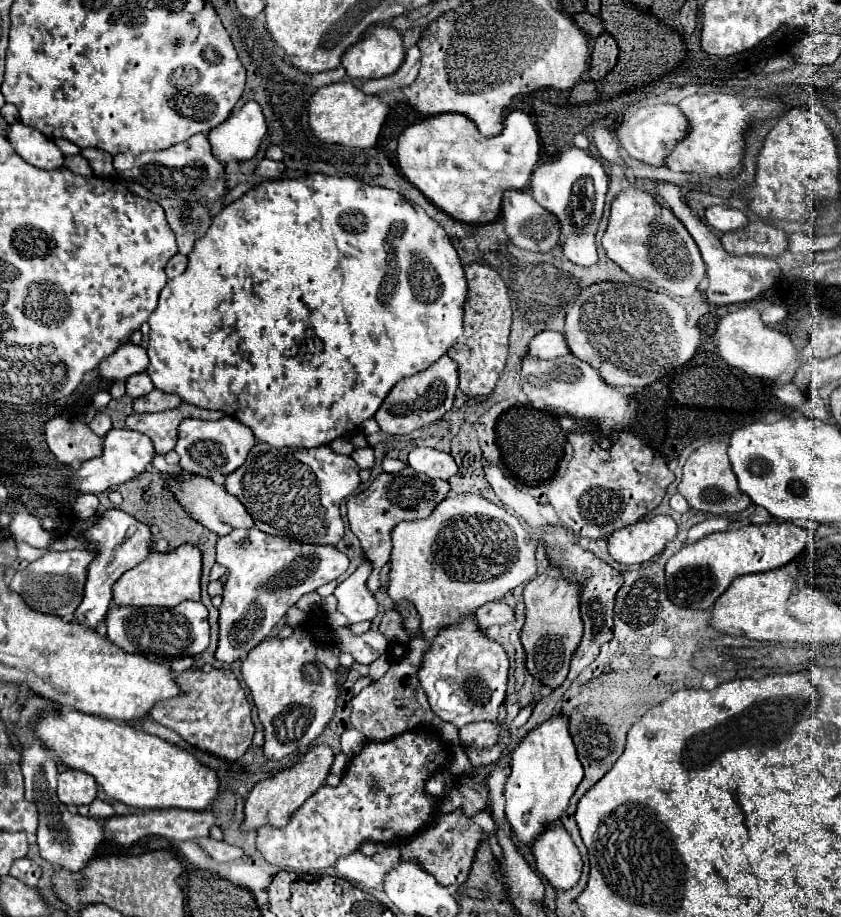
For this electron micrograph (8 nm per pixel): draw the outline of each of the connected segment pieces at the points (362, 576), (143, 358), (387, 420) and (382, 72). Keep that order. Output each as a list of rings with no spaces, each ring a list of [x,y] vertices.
[[[364,557],[358,569],[334,591],[334,597],[338,599],[338,611],[348,617],[348,623],[372,621],[378,615],[378,603],[374,595],[366,589],[366,581],[372,569],[372,563]]]
[[[124,343],[112,355],[100,361],[98,371],[104,381],[126,381],[130,375],[144,373],[148,363],[150,361],[142,345]]]
[[[444,355],[428,371],[416,373],[414,377],[396,383],[396,387],[384,399],[382,407],[376,411],[374,419],[378,421],[380,429],[388,435],[408,435],[428,423],[438,421],[446,411],[450,411],[456,389],[458,389],[458,367],[448,355]]]
[[[384,23],[372,25],[360,41],[342,55],[342,67],[354,81],[378,79],[392,75],[404,61],[400,33]]]

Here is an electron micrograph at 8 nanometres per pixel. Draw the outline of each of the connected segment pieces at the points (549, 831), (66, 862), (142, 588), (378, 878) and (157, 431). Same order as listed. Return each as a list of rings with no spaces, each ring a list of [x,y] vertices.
[[[548,823],[532,841],[538,871],[556,887],[570,889],[580,879],[582,859],[568,831],[560,823]]]
[[[32,697],[26,699],[20,717],[16,721],[14,733],[20,737],[20,743],[24,745],[22,751],[22,775],[26,781],[26,799],[36,805],[38,809],[38,847],[40,847],[40,857],[48,861],[54,867],[62,867],[66,871],[78,873],[82,871],[98,851],[98,845],[104,841],[104,819],[96,817],[84,817],[84,815],[74,815],[68,811],[68,807],[56,797],[56,763],[54,757],[36,743],[36,737],[32,735],[32,725],[30,719],[40,713],[40,711],[56,711],[52,703],[48,703],[42,697]]]
[[[182,545],[170,553],[152,553],[126,571],[112,589],[112,601],[120,607],[176,607],[182,601],[200,601],[202,555],[194,545]]]
[[[380,843],[376,855],[368,857],[360,849],[352,855],[342,855],[336,859],[334,869],[352,883],[358,883],[362,889],[376,889],[382,887],[384,871],[394,867],[400,859],[400,849],[394,843]]]
[[[180,403],[180,407],[172,409],[172,411],[164,411],[164,413],[132,413],[126,419],[126,427],[132,431],[140,431],[144,435],[148,435],[156,447],[156,453],[164,455],[168,451],[174,449],[176,445],[176,429],[180,425],[182,419],[186,417],[196,417],[196,419],[208,419],[208,421],[216,421],[226,417],[224,411],[208,411],[208,409],[200,409],[196,405],[190,403]]]

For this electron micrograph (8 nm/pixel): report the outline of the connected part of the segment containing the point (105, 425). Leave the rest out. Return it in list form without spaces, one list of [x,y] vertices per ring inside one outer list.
[[[96,413],[94,421],[90,423],[90,429],[92,429],[92,431],[96,431],[96,435],[104,439],[104,437],[106,437],[106,433],[112,429],[110,417],[108,417],[108,415],[104,415],[104,413]]]

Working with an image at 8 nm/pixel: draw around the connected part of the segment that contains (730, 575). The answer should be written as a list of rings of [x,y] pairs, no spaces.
[[[792,523],[746,525],[722,533],[712,533],[692,545],[684,545],[666,563],[666,591],[672,603],[686,609],[710,609],[726,591],[732,579],[748,573],[778,569],[792,561],[810,543],[810,531]]]

